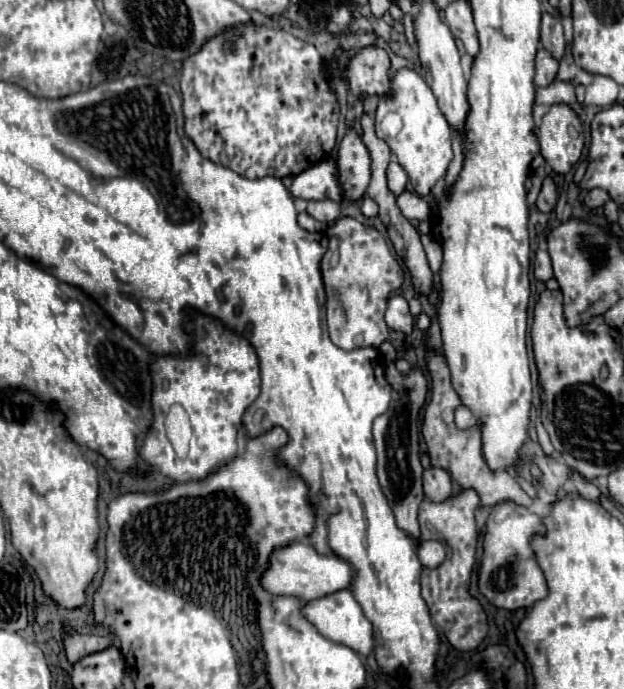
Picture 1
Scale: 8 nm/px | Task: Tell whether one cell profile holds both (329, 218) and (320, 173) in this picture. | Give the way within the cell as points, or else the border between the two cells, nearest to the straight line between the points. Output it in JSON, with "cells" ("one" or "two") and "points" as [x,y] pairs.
{"cells":"two","points":[[304,203],[306,201],[311,200],[321,201],[329,199],[334,200],[335,202],[338,202],[340,204]]}

